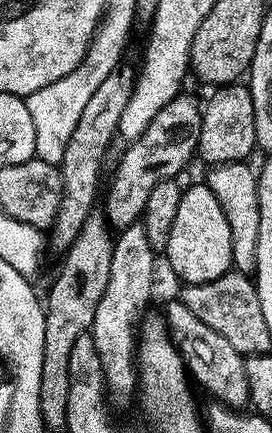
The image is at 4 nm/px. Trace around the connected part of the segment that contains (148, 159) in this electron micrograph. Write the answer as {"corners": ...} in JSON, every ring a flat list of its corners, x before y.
{"corners":[[181,92,154,120,150,120,150,128,138,136,138,140,127,143,124,155,112,174,112,187,108,190,108,210,106,217,109,227,119,232,135,222,141,221,146,208,146,200,150,200,150,192,159,182,167,182,177,177,176,173,196,154,198,132,202,124,201,103,195,102,188,92]]}

